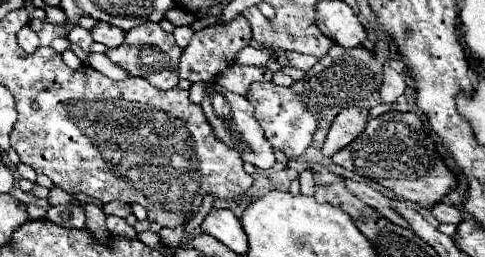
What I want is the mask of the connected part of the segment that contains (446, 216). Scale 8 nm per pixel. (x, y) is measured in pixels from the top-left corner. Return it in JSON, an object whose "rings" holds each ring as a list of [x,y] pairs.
{"rings":[[[437,203],[431,213],[435,215],[435,219],[439,223],[461,223],[463,221],[463,213],[457,209],[457,207],[451,207],[451,205],[445,205],[445,203]]]}

